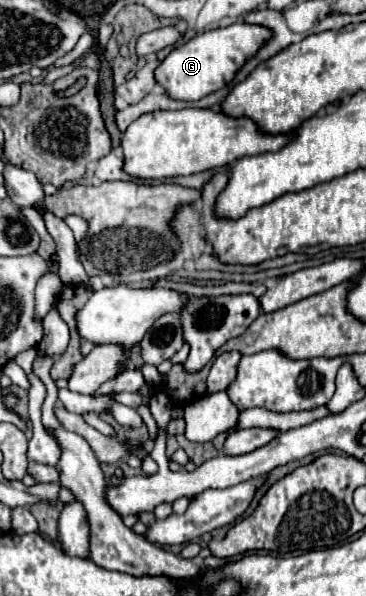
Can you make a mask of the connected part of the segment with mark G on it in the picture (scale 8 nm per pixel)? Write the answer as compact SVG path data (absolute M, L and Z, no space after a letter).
M233 23L225 29L199 33L185 45L175 47L165 57L165 61L155 71L155 79L167 89L171 97L183 101L197 101L229 85L237 75L237 71L271 39L271 35L273 35L271 29L249 23Z

